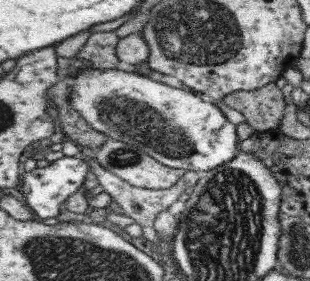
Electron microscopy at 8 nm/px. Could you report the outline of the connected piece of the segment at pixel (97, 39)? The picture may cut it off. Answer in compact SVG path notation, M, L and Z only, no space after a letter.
M113 31L95 33L75 58L90 61L92 67L98 69L111 70L122 66L115 54L115 45L118 41L119 38Z

